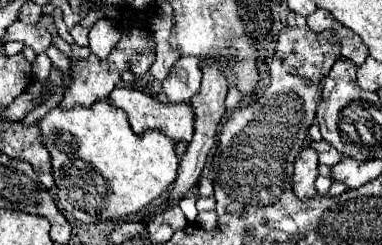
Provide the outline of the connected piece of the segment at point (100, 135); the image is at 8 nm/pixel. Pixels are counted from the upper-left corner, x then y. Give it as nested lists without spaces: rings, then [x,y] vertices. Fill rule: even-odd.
[[[100,101],[98,105],[90,105],[90,107],[80,107],[76,105],[74,109],[60,109],[60,107],[54,107],[52,111],[48,111],[40,121],[38,121],[38,127],[42,131],[42,141],[46,145],[46,149],[50,149],[50,155],[52,155],[52,165],[54,165],[54,181],[56,181],[56,197],[58,197],[58,203],[60,207],[70,213],[76,221],[80,223],[98,223],[98,221],[118,221],[122,217],[128,217],[132,213],[138,213],[140,209],[144,209],[146,205],[150,205],[154,199],[158,199],[174,181],[176,181],[176,169],[178,169],[178,161],[176,159],[176,143],[162,135],[158,130],[146,131],[142,135],[136,135],[132,133],[130,125],[128,125],[128,119],[126,119],[126,113],[122,113],[122,109],[114,109],[108,101]]]

